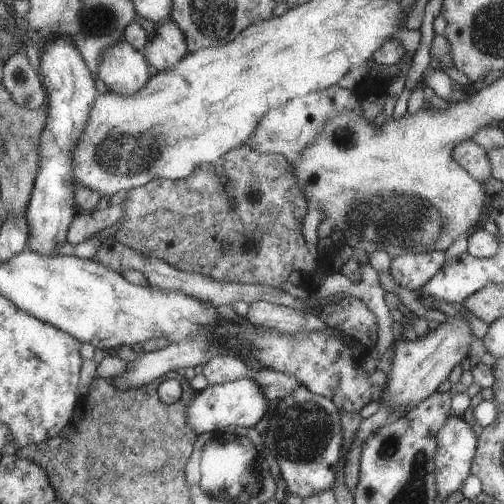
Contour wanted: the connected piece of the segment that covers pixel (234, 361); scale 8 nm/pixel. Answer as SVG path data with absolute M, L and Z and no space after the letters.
M230 355L214 356L212 360L204 363L203 367L203 376L208 378L209 385L251 378L254 372L242 360Z

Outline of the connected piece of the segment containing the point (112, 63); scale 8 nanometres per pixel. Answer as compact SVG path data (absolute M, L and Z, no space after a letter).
M127 40L118 42L102 58L100 77L110 91L120 96L134 96L148 81L146 58Z

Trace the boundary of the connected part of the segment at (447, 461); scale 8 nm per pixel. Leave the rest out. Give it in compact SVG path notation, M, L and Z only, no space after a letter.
M455 414L437 433L437 448L434 450L434 464L437 470L437 495L445 501L460 484L468 478L473 468L476 449L476 434L473 427Z

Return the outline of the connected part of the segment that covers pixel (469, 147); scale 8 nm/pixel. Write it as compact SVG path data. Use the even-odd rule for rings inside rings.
M472 139L460 142L452 150L454 160L457 160L470 176L476 180L482 180L482 182L492 175L492 166L490 166L490 160L486 154L488 152L482 146L478 146L476 142L472 142Z

